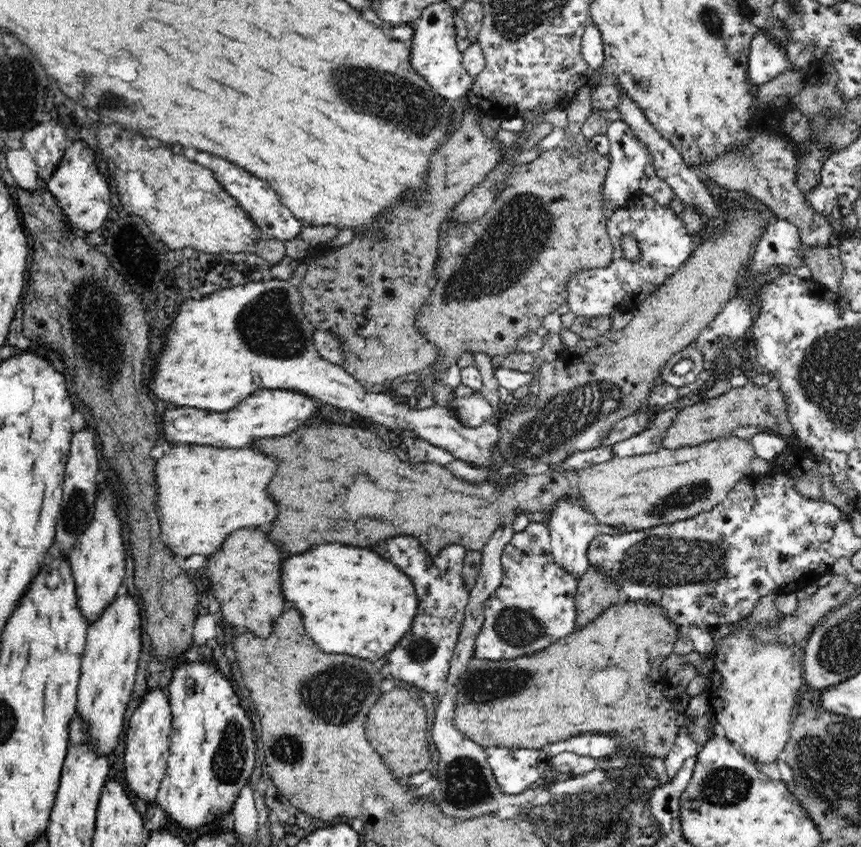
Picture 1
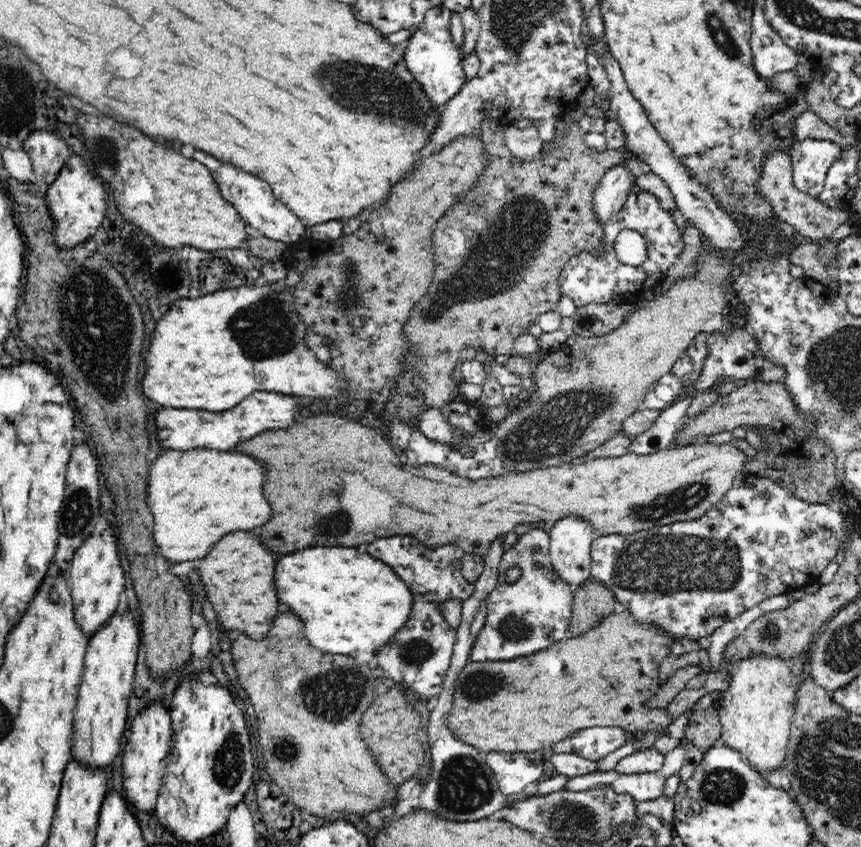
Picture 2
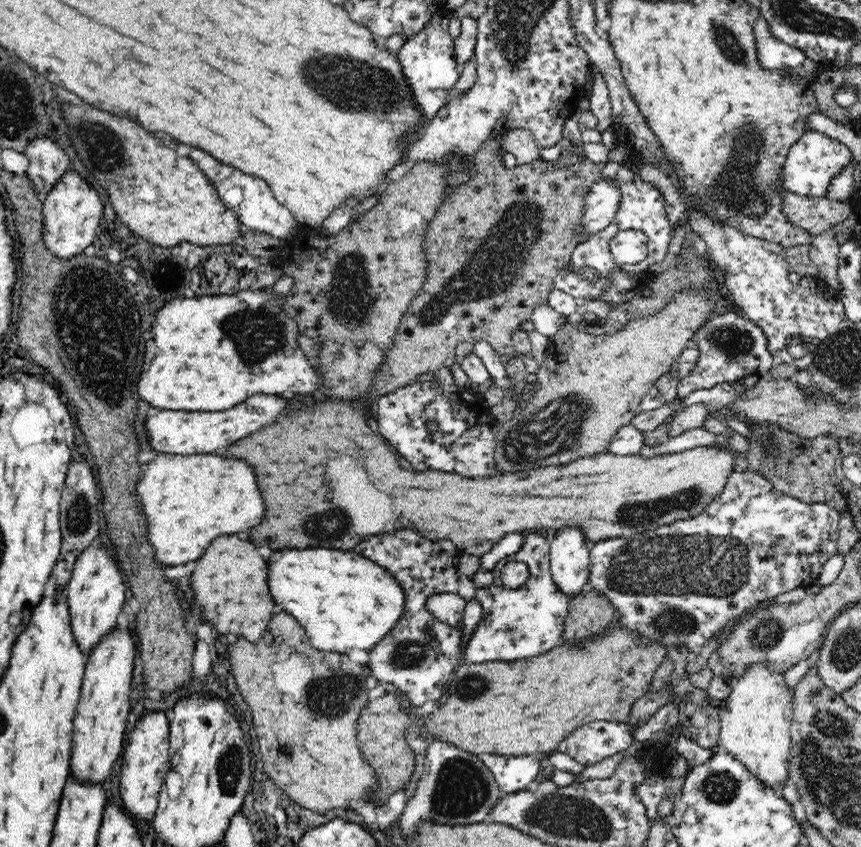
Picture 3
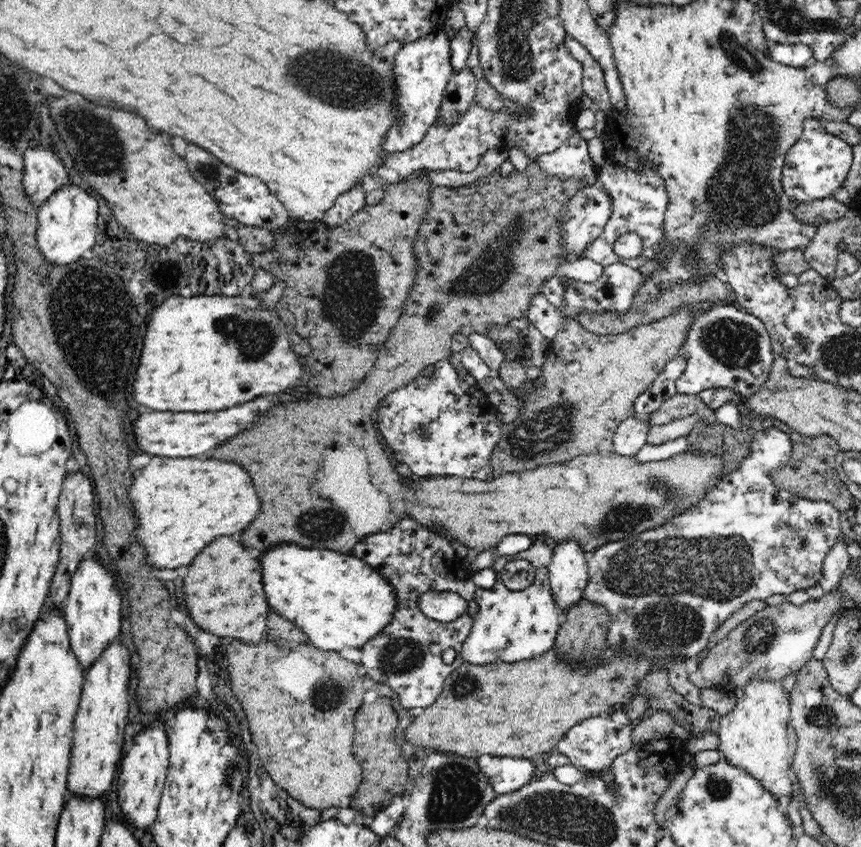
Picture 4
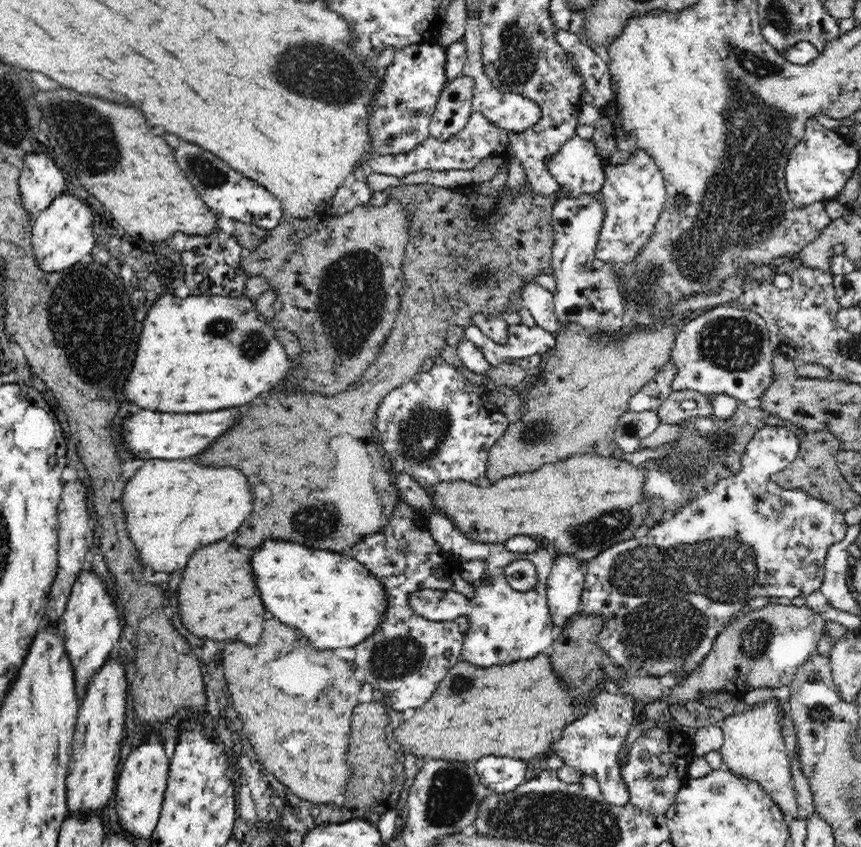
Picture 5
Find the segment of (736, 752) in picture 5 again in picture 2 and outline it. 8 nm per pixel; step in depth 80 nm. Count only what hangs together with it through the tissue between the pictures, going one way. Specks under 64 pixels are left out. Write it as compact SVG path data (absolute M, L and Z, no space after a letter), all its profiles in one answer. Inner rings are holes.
M754 654L733 664L722 663L730 677L729 686L715 706L721 722L720 743L744 756L759 773L784 767L794 716L796 692L805 676L806 657L781 660L766 654Z

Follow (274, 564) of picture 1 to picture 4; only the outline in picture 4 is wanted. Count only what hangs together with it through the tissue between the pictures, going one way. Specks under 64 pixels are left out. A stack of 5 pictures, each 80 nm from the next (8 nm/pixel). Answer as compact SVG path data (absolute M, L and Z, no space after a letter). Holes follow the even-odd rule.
M218 538L210 546L206 546L196 556L188 576L184 578L184 598L194 622L202 630L208 630L222 638L230 636L230 638L240 638L248 644L254 644L254 642L260 642L266 630L266 618L270 614L270 606L266 606L266 596L262 594L262 578L258 578L258 558L252 558L244 550L248 548L244 548L240 542L232 538Z

